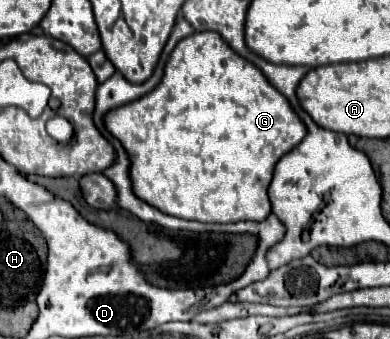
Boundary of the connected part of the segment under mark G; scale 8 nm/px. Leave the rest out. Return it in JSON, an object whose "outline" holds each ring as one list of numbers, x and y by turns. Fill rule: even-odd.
{"outline":[[194,32,180,40,170,54,158,88,142,96,142,100,126,104,126,108,116,108,104,118,104,124,130,154,134,194,170,216,198,222,264,220,272,212,268,186,274,166,306,136,306,126,286,96,254,64,234,54,218,32]]}

